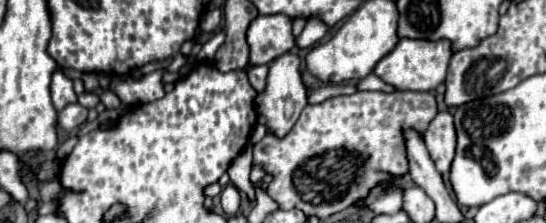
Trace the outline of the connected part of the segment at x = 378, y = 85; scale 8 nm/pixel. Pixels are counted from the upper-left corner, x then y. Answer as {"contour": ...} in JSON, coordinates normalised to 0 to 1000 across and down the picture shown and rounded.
{"contour":[[[678,327],[674,345],[667,345],[667,354],[656,372],[656,399],[659,399],[659,408],[703,408],[703,417],[725,408],[718,381],[703,372],[703,363],[692,354],[685,327]]]}

